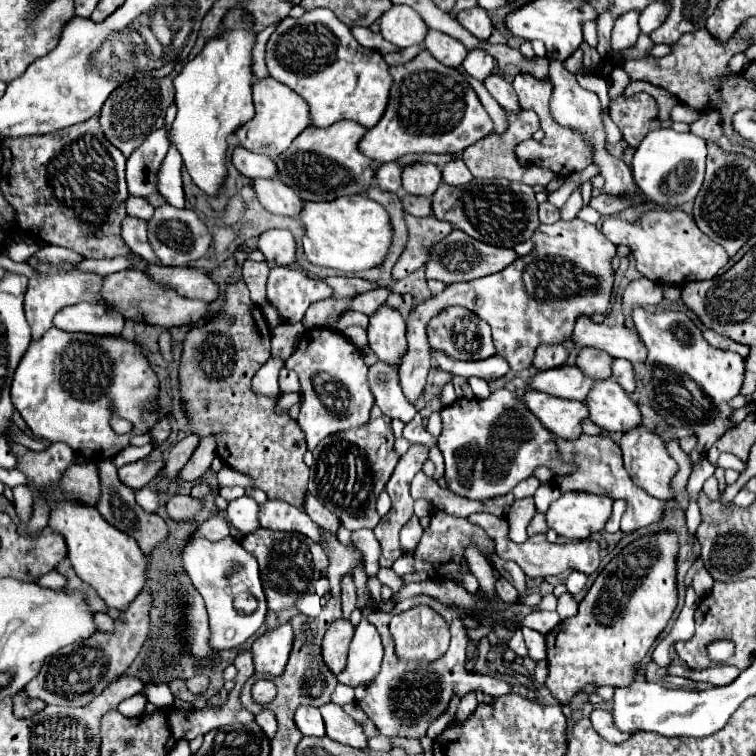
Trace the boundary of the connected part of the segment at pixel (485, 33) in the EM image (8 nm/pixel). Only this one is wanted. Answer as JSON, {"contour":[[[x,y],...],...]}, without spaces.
{"contour":[[[479,6],[475,8],[469,8],[469,10],[461,10],[457,14],[457,22],[469,30],[475,38],[479,40],[487,40],[491,36],[491,30],[493,30],[493,24],[491,24],[491,18],[487,16],[487,12]]]}

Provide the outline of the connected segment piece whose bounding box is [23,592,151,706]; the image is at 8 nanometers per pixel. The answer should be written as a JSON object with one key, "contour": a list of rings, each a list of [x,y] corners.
{"contour":[[[141,592],[119,616],[113,620],[113,632],[95,632],[87,640],[75,642],[61,648],[57,654],[49,656],[41,672],[23,688],[29,698],[39,698],[45,704],[63,704],[63,706],[87,706],[95,696],[99,696],[113,680],[121,678],[129,664],[139,654],[149,628],[149,604],[151,596]]]}

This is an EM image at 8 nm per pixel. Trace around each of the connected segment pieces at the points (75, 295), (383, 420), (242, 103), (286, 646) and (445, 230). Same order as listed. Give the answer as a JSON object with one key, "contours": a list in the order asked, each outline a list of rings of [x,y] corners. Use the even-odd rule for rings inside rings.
{"contours":[[[[35,258],[27,260],[37,272],[37,278],[29,280],[29,288],[25,294],[25,314],[27,322],[33,332],[33,340],[39,340],[51,326],[53,326],[53,316],[75,302],[99,302],[99,286],[101,286],[101,276],[99,274],[85,274],[77,270],[69,270],[71,264],[59,264],[59,266],[49,266],[45,262],[39,262]]],[[[379,406],[371,408],[371,418],[359,428],[349,428],[323,438],[313,450],[313,466],[309,476],[309,492],[317,496],[331,512],[339,514],[341,524],[347,530],[375,528],[379,514],[375,510],[377,494],[385,488],[399,456],[393,450],[391,418],[387,418]]],[[[237,4],[223,16],[221,28],[223,32],[209,40],[173,80],[177,118],[169,136],[169,140],[179,148],[183,164],[193,182],[213,196],[219,192],[219,186],[227,174],[227,136],[233,134],[239,124],[245,124],[251,120],[251,116],[255,116],[251,100],[253,46],[257,42],[253,14]]],[[[289,624],[263,632],[251,644],[255,670],[267,672],[271,676],[283,674],[283,668],[285,668],[289,652],[291,652],[291,644],[293,644],[293,630]]],[[[405,214],[405,222],[409,228],[409,242],[397,264],[393,266],[393,278],[405,278],[409,272],[415,272],[415,268],[423,266],[429,254],[431,244],[443,240],[455,226],[451,222],[439,220],[433,214],[425,218],[415,218],[411,214]]]]}

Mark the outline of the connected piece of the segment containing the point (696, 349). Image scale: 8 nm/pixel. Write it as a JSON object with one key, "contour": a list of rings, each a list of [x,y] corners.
{"contour":[[[643,308],[633,310],[635,326],[647,346],[643,384],[649,394],[653,410],[671,426],[691,428],[699,440],[699,446],[691,452],[693,462],[699,462],[707,448],[723,436],[729,428],[731,408],[727,400],[739,394],[743,384],[743,358],[735,352],[713,348],[693,324],[693,320],[681,310],[647,312]]]}

